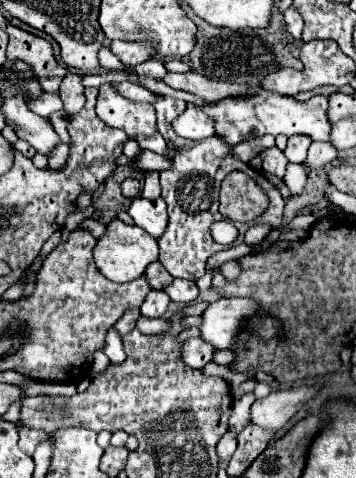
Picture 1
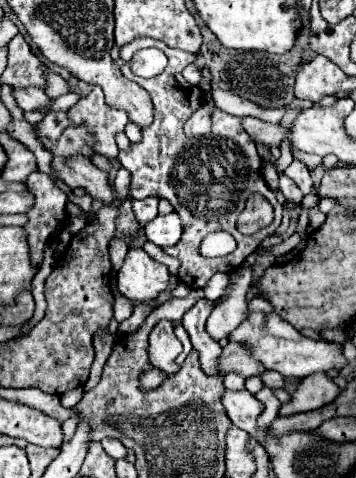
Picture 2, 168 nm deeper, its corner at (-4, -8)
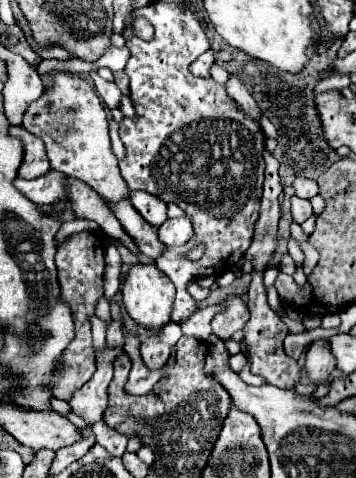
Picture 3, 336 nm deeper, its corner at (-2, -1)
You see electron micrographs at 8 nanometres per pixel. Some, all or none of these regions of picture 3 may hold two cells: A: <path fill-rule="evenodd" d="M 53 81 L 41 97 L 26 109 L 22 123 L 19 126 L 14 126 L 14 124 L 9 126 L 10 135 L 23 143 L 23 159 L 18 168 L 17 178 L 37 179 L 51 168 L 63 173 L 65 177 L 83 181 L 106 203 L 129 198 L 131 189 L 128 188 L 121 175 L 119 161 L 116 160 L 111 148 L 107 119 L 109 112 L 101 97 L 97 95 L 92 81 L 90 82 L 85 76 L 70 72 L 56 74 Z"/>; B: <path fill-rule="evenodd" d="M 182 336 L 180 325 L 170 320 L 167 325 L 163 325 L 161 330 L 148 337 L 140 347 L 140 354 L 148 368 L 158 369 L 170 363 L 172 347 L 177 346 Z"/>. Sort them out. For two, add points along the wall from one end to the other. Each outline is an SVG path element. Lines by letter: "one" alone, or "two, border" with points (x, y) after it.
A: two, border (21, 123), (29, 132), (42, 141), (46, 159), (51, 167)
B: one

